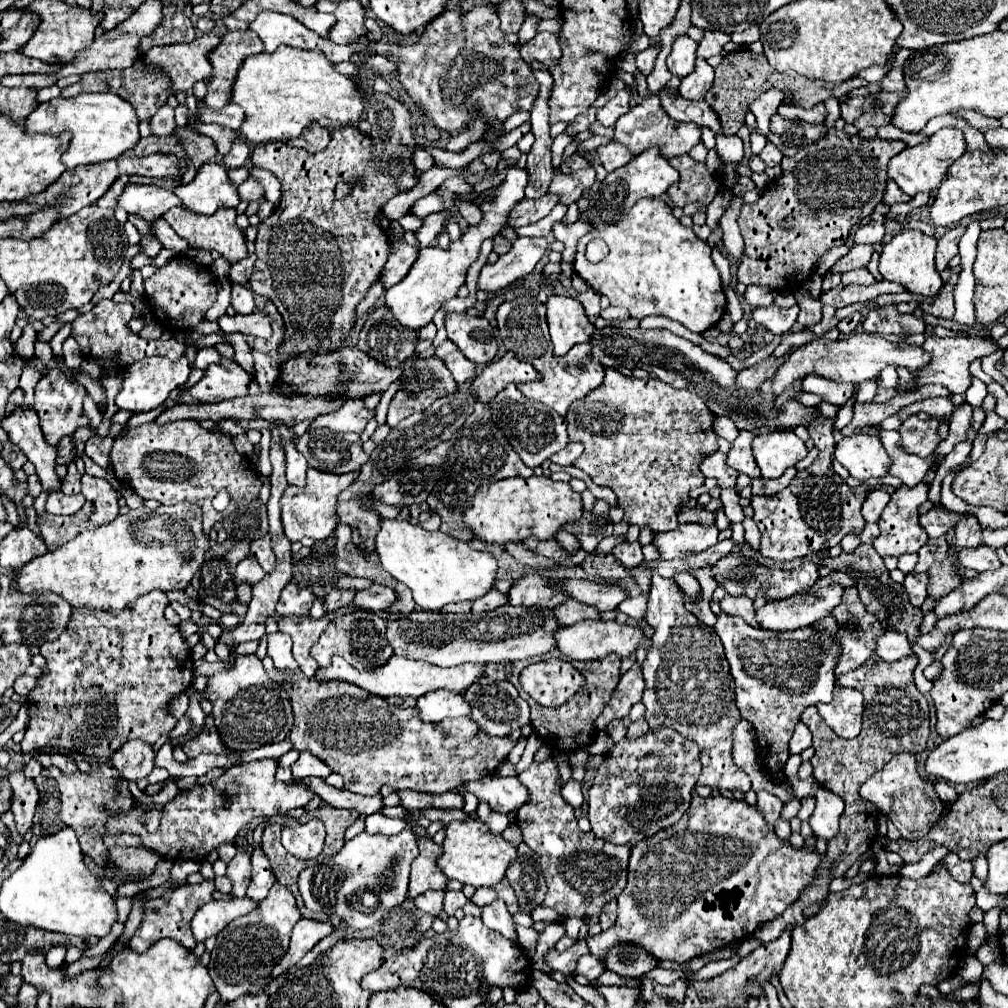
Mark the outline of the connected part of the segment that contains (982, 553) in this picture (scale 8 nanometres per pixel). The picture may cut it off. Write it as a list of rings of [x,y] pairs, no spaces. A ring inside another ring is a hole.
[[[987,545],[977,547],[975,551],[971,551],[971,549],[961,551],[961,553],[959,553],[959,559],[961,559],[961,565],[963,565],[963,567],[975,569],[975,571],[979,571],[979,573],[1001,567],[1001,561],[997,559],[995,549],[991,549],[991,547],[987,547]]]

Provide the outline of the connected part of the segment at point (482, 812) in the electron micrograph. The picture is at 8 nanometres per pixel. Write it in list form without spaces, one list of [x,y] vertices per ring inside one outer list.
[[[479,801],[479,807],[477,807],[477,815],[479,819],[493,831],[493,833],[503,833],[508,827],[508,817],[505,817],[503,813],[495,813],[487,803]]]

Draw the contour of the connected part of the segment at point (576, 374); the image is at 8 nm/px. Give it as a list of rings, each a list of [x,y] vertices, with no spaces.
[[[519,293],[515,301],[505,301],[497,311],[497,327],[499,327],[499,337],[505,343],[505,347],[509,351],[515,351],[519,359],[527,359],[527,363],[531,363],[543,375],[541,381],[517,385],[519,391],[527,395],[527,399],[549,405],[561,417],[565,417],[573,401],[583,399],[587,393],[591,393],[603,383],[605,367],[597,359],[589,357],[591,353],[589,343],[571,347],[565,353],[565,357],[553,357],[553,347],[551,347],[547,319],[545,319],[545,305],[539,303],[535,297],[529,297],[527,293]]]

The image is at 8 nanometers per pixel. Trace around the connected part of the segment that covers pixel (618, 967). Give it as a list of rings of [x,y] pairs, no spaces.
[[[619,943],[607,951],[605,965],[609,971],[621,977],[641,977],[655,969],[659,961],[637,943]]]

